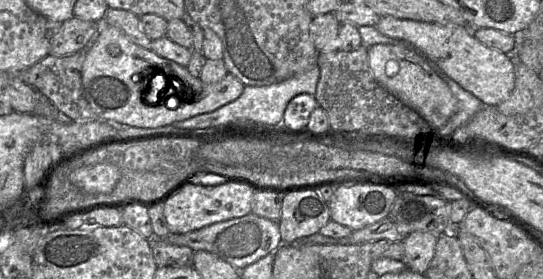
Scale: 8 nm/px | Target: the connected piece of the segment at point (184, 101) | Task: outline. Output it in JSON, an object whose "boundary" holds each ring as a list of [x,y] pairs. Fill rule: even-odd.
{"boundary":[[[103,20],[103,22],[98,22],[97,24],[98,24],[98,33],[95,35],[92,42],[87,46],[87,53],[86,53],[86,57],[85,57],[85,60],[84,60],[84,63],[82,66],[82,71],[81,71],[81,80],[82,80],[82,89],[83,89],[84,98],[86,99],[86,101],[90,105],[91,109],[96,114],[96,116],[100,119],[113,120],[113,121],[116,121],[116,122],[119,122],[122,124],[127,124],[129,126],[140,127],[140,128],[162,127],[162,126],[171,125],[171,124],[177,123],[179,121],[189,119],[189,118],[194,117],[199,114],[212,112],[212,111],[236,100],[242,94],[242,92],[244,90],[245,85],[236,76],[234,76],[231,73],[228,73],[222,80],[220,80],[216,83],[205,84],[200,80],[200,78],[196,78],[196,77],[192,76],[187,67],[181,66],[172,60],[163,58],[150,49],[145,49],[141,46],[136,45],[119,28],[105,23],[104,20]],[[151,68],[155,68],[156,70],[158,70],[158,74],[160,74],[158,76],[163,76],[166,79],[166,82],[171,82],[171,80],[177,81],[179,78],[183,79],[186,87],[184,87],[183,92],[180,91],[181,94],[179,93],[179,91],[177,89],[178,94],[177,94],[177,96],[175,94],[173,94],[173,98],[171,99],[171,101],[173,101],[173,102],[171,102],[171,105],[170,105],[169,100],[166,100],[166,102],[161,103],[161,104],[156,104],[156,105],[151,105],[151,104],[145,102],[145,97],[142,96],[142,86],[143,86],[143,82],[146,81],[147,72],[149,72]]]}

